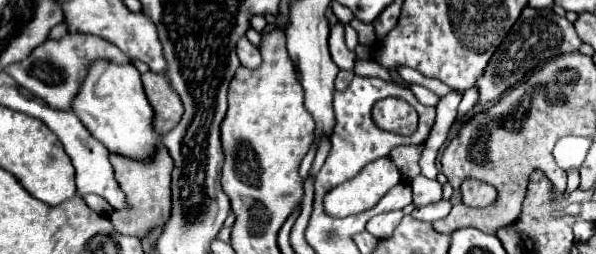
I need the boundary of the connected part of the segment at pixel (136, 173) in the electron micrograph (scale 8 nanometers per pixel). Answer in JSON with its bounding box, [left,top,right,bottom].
[109,147,172,237]

